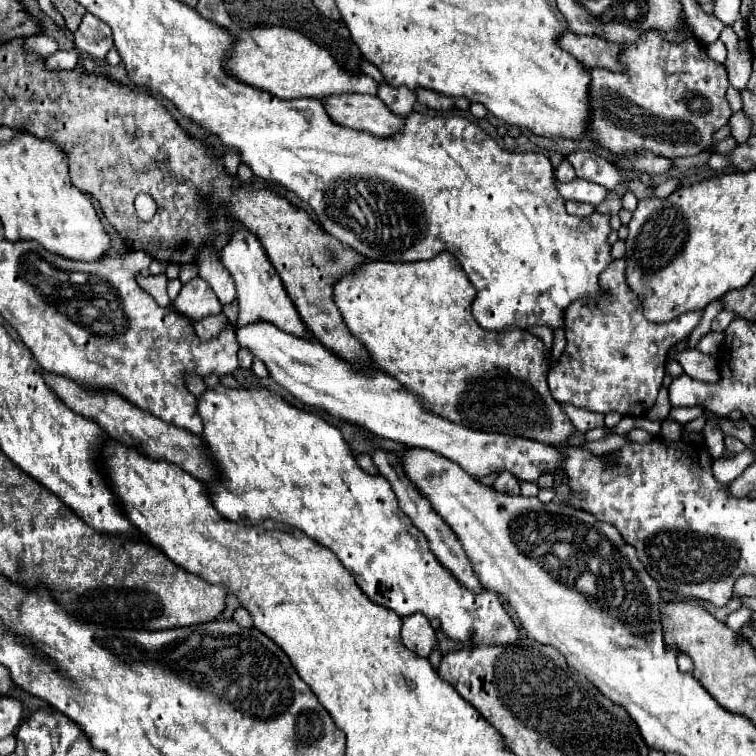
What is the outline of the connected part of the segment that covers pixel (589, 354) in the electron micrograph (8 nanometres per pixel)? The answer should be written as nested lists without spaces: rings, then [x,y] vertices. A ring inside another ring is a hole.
[[[625,257],[615,259],[599,277],[601,285],[611,293],[609,299],[603,299],[597,305],[583,305],[577,301],[565,313],[567,347],[557,367],[549,371],[549,389],[559,403],[571,403],[599,413],[617,411],[631,417],[643,415],[657,399],[669,349],[685,341],[703,319],[701,309],[697,313],[685,313],[669,323],[645,321],[643,303],[625,281],[625,265]],[[575,359],[581,359],[581,369],[575,369]]]

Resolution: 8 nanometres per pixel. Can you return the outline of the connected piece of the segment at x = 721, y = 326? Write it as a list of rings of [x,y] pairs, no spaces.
[[[721,311],[721,313],[713,319],[713,323],[711,323],[711,331],[725,331],[727,325],[729,325],[733,319],[735,319],[735,315],[733,315],[731,311]]]

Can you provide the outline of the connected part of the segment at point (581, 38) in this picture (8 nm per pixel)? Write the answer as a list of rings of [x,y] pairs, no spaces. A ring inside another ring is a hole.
[[[567,31],[557,39],[557,45],[571,53],[581,65],[587,69],[591,67],[605,67],[605,69],[621,69],[617,55],[619,55],[619,45],[603,41],[599,37],[587,37],[587,35],[577,35]]]

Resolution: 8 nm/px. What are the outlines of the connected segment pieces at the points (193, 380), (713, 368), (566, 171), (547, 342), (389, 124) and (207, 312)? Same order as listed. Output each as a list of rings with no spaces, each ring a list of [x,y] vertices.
[[[187,375],[187,379],[185,379],[185,382],[187,385],[187,389],[189,389],[189,391],[193,393],[193,395],[195,395],[197,399],[199,399],[207,389],[207,386],[205,385],[202,377],[199,377],[198,375]]]
[[[685,349],[685,351],[671,351],[671,359],[679,361],[685,373],[701,383],[715,383],[719,379],[717,359],[711,355],[701,353],[699,349]]]
[[[563,161],[557,169],[555,169],[555,175],[557,175],[557,181],[559,183],[567,183],[567,181],[573,181],[577,175],[575,175],[575,169],[569,161]]]
[[[545,326],[529,327],[528,331],[540,338],[546,349],[550,349],[553,345],[553,331]]]
[[[335,95],[325,99],[325,109],[333,121],[357,131],[373,133],[375,137],[391,137],[405,127],[405,117],[397,117],[373,95]]]
[[[195,277],[183,283],[177,299],[173,301],[173,307],[177,313],[187,317],[189,321],[199,321],[199,319],[221,313],[221,303],[217,295],[201,277]]]

